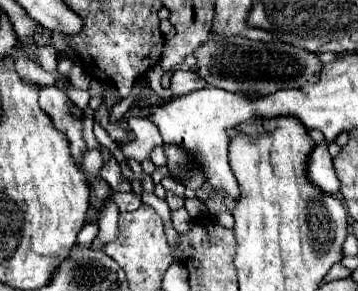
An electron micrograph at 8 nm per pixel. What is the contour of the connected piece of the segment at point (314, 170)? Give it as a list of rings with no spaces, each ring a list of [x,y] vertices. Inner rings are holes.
[[[327,143],[325,145],[317,145],[311,151],[309,157],[309,167],[307,167],[309,179],[319,185],[323,191],[329,193],[339,193],[339,179],[333,169],[333,159],[327,151]]]

